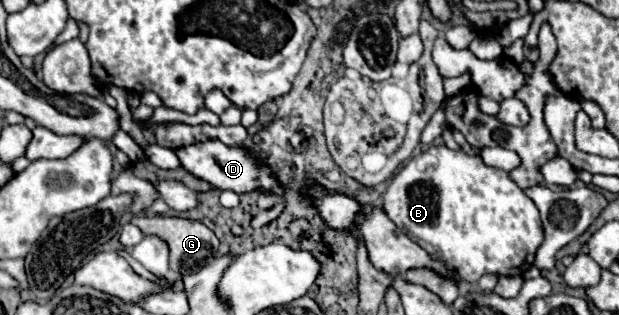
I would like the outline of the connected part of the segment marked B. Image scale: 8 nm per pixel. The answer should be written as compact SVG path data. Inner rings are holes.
M430 146L426 152L404 164L384 192L384 212L390 212L390 220L410 240L416 240L416 244L420 244L426 252L440 256L446 264L452 264L458 276L470 284L476 284L484 274L522 276L534 264L536 248L540 246L540 240L544 240L536 206L524 190L510 180L508 172L490 168L480 162L478 156L468 156L446 146Z

